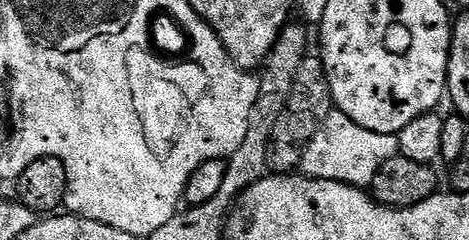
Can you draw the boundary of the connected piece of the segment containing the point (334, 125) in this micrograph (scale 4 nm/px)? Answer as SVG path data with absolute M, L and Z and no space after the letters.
M334 109L320 125L316 137L312 137L312 141L303 151L300 171L303 175L309 175L311 179L340 181L366 189L373 184L383 165L399 154L399 151L397 135L372 133L372 129L356 125L352 117Z

